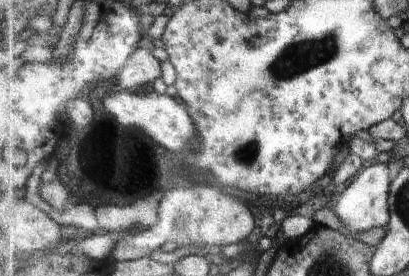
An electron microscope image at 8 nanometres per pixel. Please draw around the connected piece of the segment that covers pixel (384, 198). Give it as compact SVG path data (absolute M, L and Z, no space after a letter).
M379 159L369 167L365 166L355 175L355 180L342 191L340 201L333 207L347 232L355 235L359 232L367 232L371 228L381 226L389 228L389 222L391 222L390 192L393 181L389 166L384 159Z

